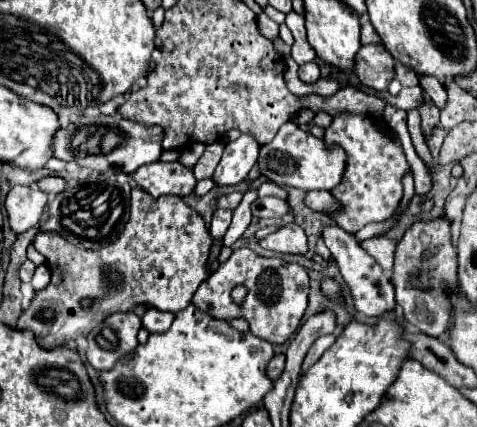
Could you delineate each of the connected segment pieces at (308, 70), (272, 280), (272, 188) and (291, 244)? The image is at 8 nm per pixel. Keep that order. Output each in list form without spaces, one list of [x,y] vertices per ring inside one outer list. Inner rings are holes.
[[[308,62],[300,66],[300,80],[304,82],[316,82],[320,78],[320,66],[316,62]]]
[[[240,248],[234,250],[234,254],[224,264],[220,264],[206,282],[200,284],[192,302],[212,318],[246,318],[254,336],[260,336],[272,344],[284,344],[300,326],[308,304],[308,292],[308,274],[300,264],[282,262],[280,258],[262,258],[248,248]],[[238,284],[248,290],[242,304],[232,300],[232,290]]]
[[[264,182],[264,184],[260,184],[256,192],[258,192],[258,198],[260,198],[260,196],[280,196],[280,198],[286,198],[286,196],[288,196],[284,188],[280,188],[280,186],[272,184],[272,182]]]
[[[284,224],[270,236],[260,240],[260,246],[264,250],[280,252],[280,254],[306,254],[308,252],[308,236],[306,232],[296,224]]]

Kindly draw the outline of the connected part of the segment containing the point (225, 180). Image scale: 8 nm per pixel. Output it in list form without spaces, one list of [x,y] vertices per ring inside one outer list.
[[[242,134],[240,138],[226,144],[224,156],[212,178],[216,180],[218,186],[242,182],[256,164],[258,154],[260,154],[260,144],[256,142],[254,134]]]

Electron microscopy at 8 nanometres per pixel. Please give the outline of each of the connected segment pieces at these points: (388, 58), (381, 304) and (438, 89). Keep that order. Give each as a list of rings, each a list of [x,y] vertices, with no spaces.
[[[382,44],[362,46],[356,54],[356,76],[364,86],[388,90],[394,74],[394,58]]]
[[[328,226],[328,228],[324,228],[322,238],[324,238],[328,250],[332,252],[332,256],[334,256],[336,262],[338,262],[340,274],[342,274],[344,282],[348,284],[350,292],[352,292],[352,300],[354,300],[356,310],[358,310],[358,312],[364,312],[366,316],[382,316],[384,312],[394,310],[394,306],[396,306],[394,286],[392,286],[392,282],[386,278],[384,270],[378,266],[378,262],[360,246],[360,242],[358,242],[352,234],[344,232],[344,230],[338,228],[338,226]]]
[[[420,76],[420,86],[428,94],[428,98],[442,110],[446,106],[446,88],[432,76]]]

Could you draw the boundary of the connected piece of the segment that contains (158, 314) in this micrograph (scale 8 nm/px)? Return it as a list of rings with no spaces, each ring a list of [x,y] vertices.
[[[148,308],[148,312],[142,318],[142,326],[150,334],[160,334],[172,326],[172,318],[174,318],[174,314],[168,314],[168,312],[162,312],[156,308]]]

